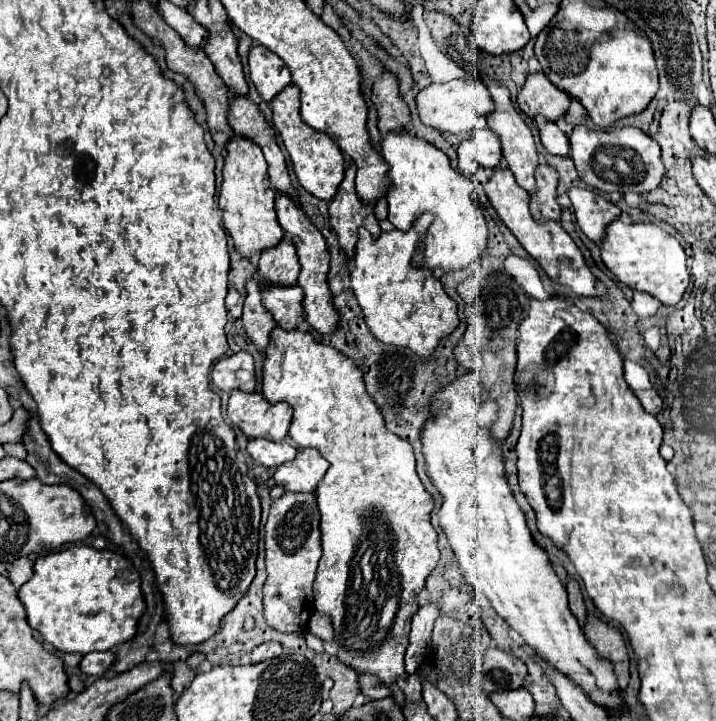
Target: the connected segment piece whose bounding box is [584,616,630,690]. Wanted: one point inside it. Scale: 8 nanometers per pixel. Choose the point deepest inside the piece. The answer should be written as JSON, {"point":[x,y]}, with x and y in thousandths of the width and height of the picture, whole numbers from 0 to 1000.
{"point":[849,889]}

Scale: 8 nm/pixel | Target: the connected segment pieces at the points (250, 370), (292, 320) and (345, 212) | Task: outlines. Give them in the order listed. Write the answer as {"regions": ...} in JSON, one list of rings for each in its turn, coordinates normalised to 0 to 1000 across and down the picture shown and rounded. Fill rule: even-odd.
{"regions":[[[[332,488],[327,494],[310,497],[296,510],[296,530],[307,541],[341,541],[355,544],[358,519],[355,519],[355,497],[346,488]]],[[[374,394],[366,399],[366,422],[383,438],[385,449],[397,458],[411,458],[416,441],[422,438],[422,399],[413,397],[388,397]]],[[[486,225],[483,247],[475,255],[472,269],[466,272],[466,277],[458,286],[458,297],[461,297],[458,311],[469,322],[472,338],[483,350],[486,361],[494,358],[494,344],[500,336],[500,316],[511,316],[522,330],[528,330],[534,322],[522,302],[522,288],[508,286],[497,272],[494,244],[497,244],[494,227]]]]}

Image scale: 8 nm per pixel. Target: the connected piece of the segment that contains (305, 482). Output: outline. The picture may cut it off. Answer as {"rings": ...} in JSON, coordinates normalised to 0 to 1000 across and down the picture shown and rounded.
{"rings":[[[416,621],[411,638],[388,646],[383,666],[397,680],[439,680],[455,655],[455,635],[441,621]]]}

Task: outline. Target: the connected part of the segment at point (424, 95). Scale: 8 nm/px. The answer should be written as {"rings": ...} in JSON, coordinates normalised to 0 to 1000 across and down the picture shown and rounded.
{"rings":[[[642,108],[642,111],[628,111],[620,117],[601,117],[589,122],[581,130],[581,147],[589,172],[603,175],[617,183],[628,186],[642,186],[642,183],[656,183],[662,178],[659,161],[679,161],[687,155],[687,136],[682,130],[679,117],[668,114],[665,108]]]}

